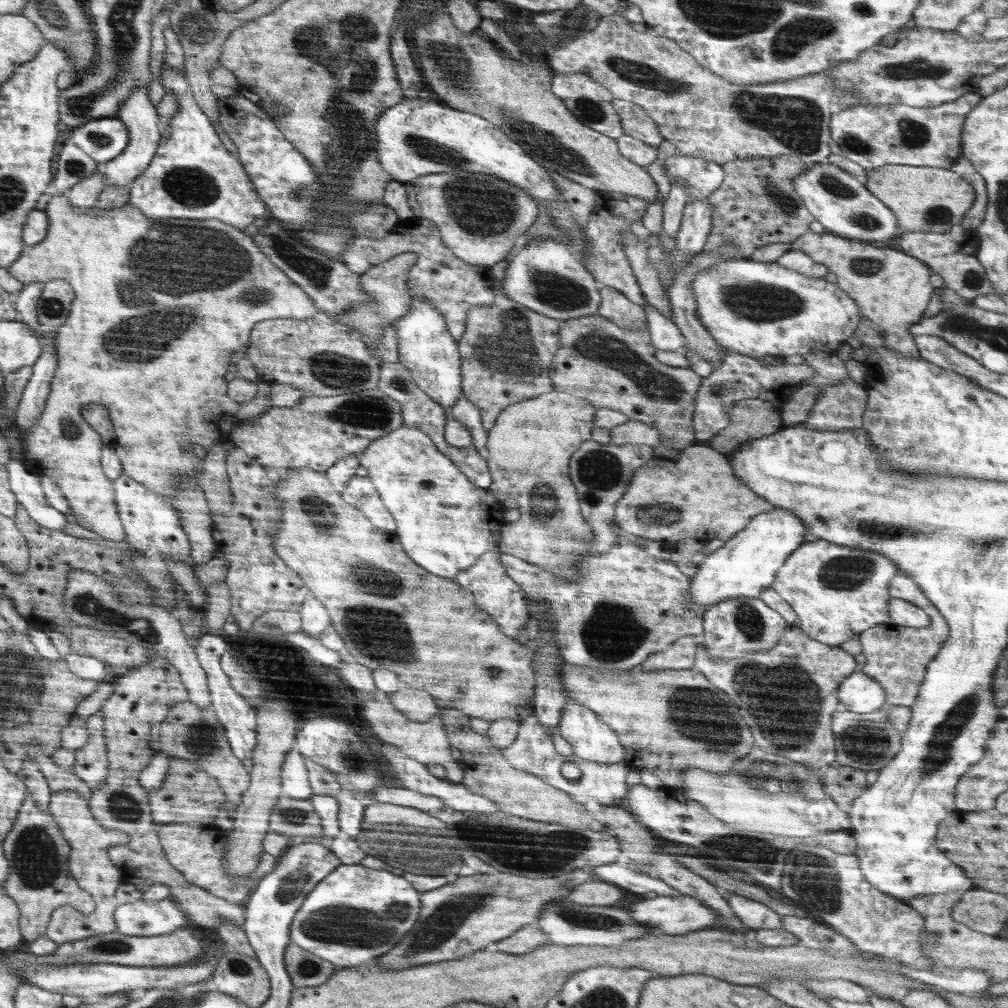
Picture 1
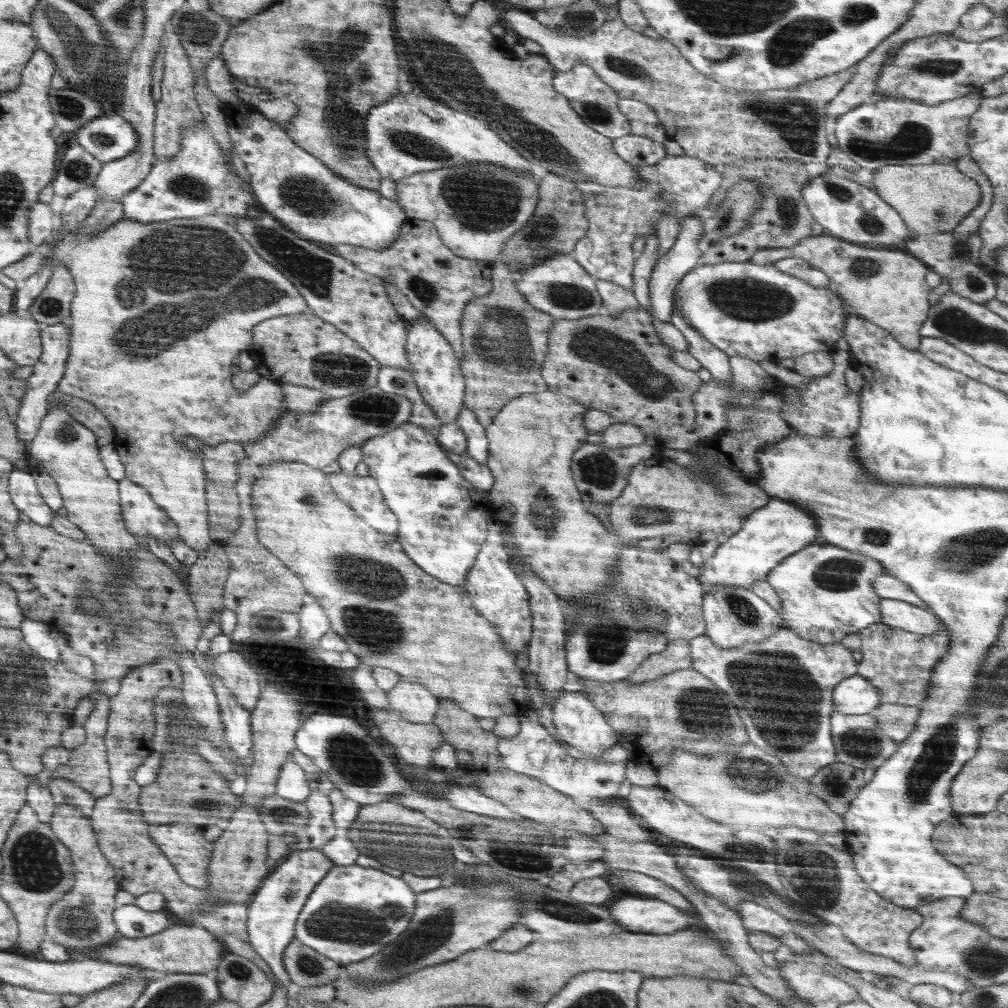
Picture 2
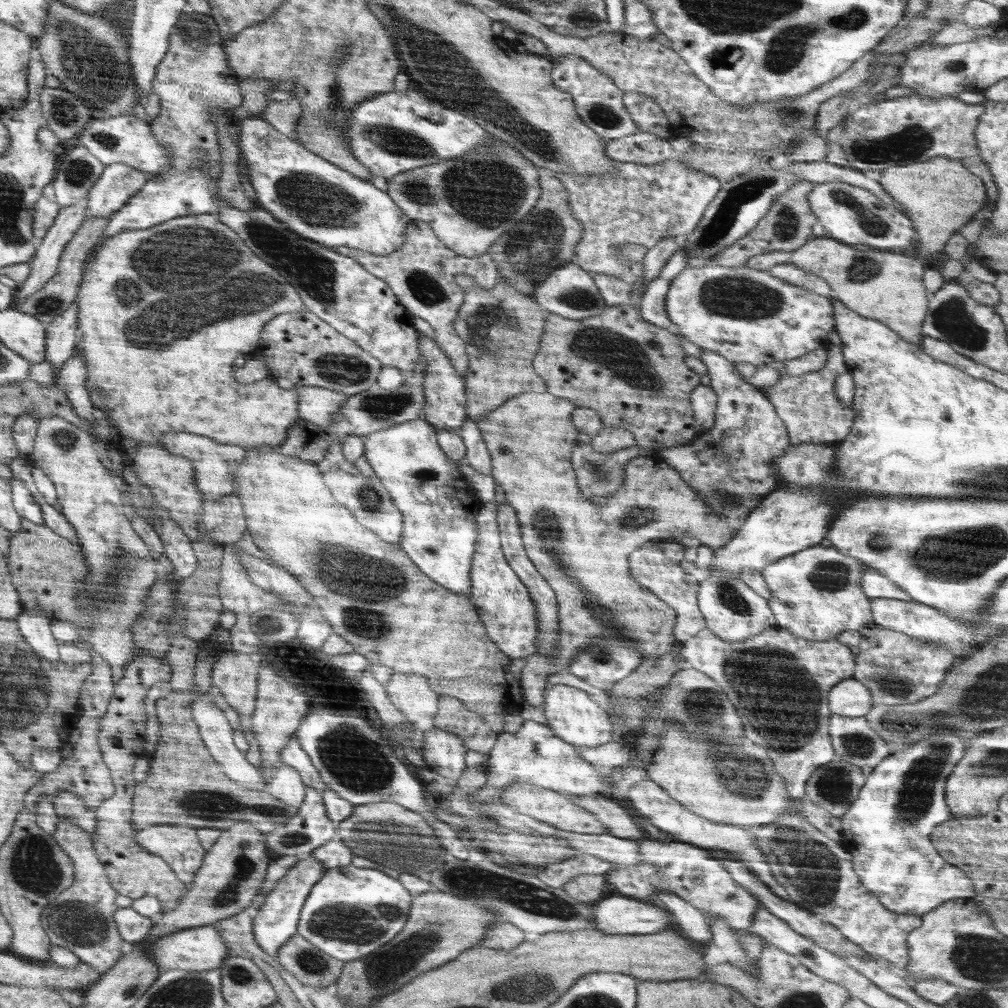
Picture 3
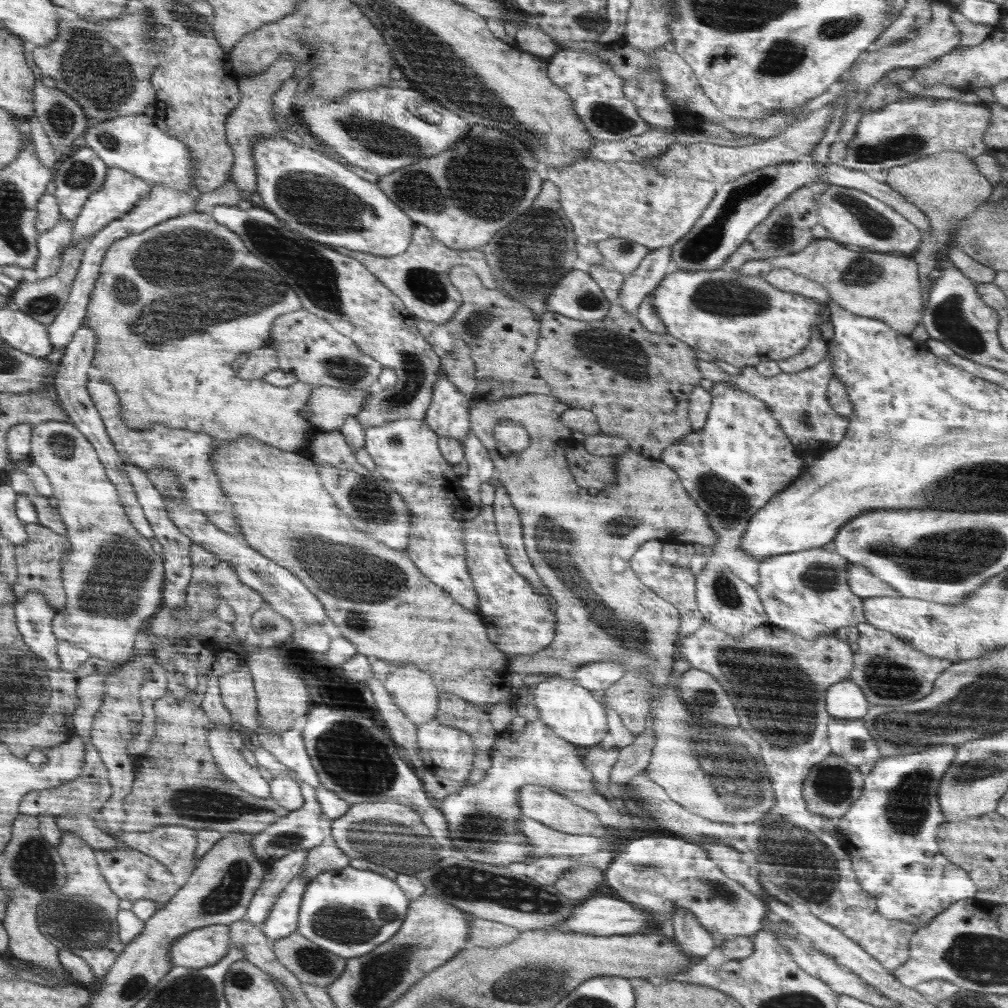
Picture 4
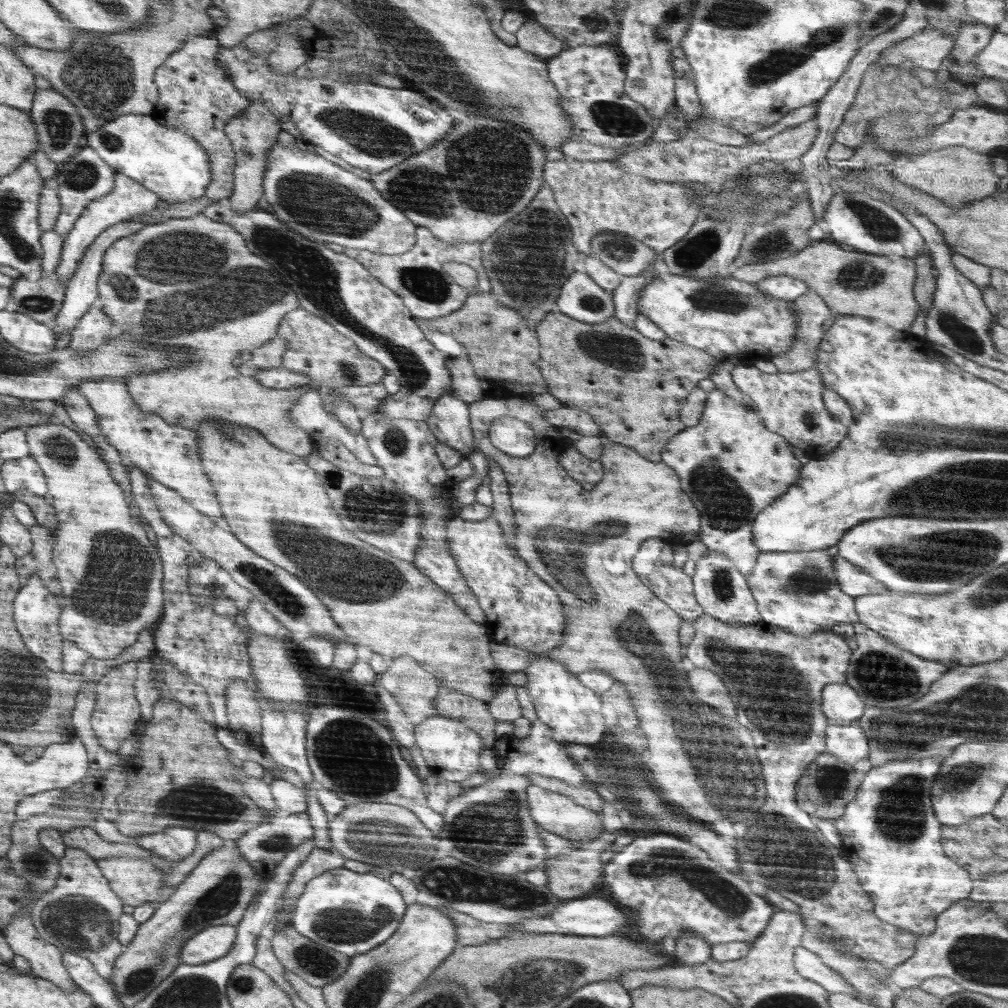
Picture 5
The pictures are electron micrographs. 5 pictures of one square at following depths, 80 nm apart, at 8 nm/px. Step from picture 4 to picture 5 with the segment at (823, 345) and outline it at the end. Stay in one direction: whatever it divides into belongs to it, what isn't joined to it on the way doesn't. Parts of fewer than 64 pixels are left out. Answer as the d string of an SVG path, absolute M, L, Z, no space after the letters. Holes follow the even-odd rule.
M812 289L791 303L799 323L795 343L788 353L771 361L780 373L797 373L814 367L814 357L825 333L822 326L829 318L834 318L828 305Z

